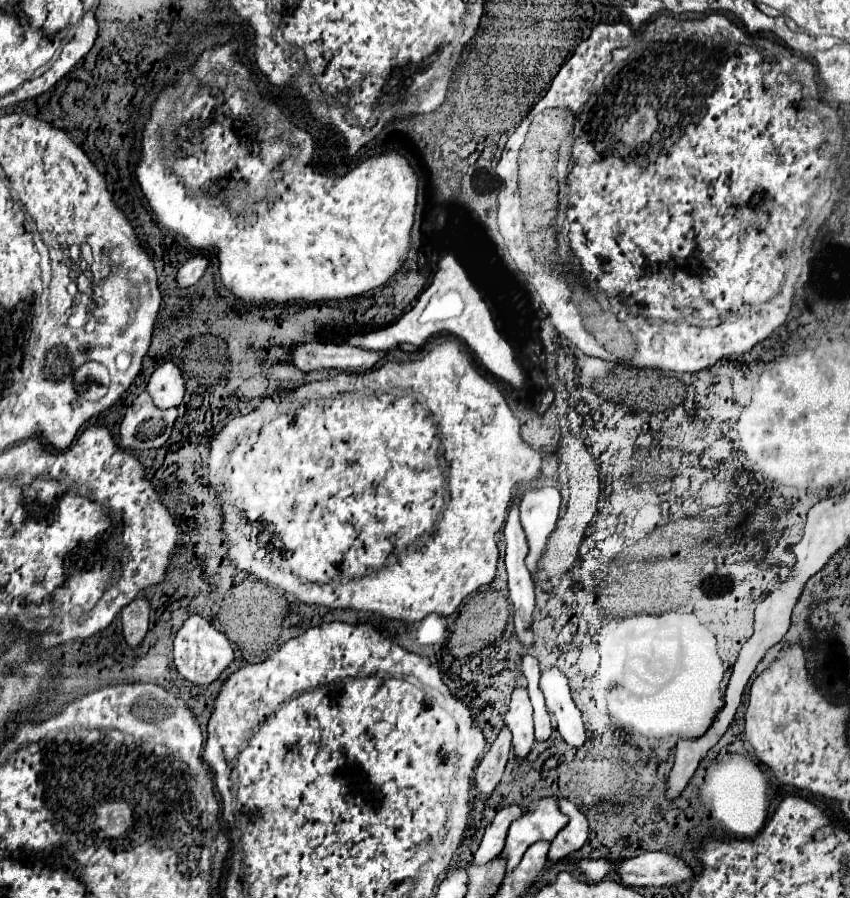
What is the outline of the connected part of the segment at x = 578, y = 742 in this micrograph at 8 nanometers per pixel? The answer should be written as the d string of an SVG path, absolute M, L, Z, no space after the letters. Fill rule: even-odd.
M548 668L540 676L540 690L546 698L548 710L556 718L562 738L570 746L582 746L586 742L586 732L582 724L582 714L570 698L568 678L558 668Z

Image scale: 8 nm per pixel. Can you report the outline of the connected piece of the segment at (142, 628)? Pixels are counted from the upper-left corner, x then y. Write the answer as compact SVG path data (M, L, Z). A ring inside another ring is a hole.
M144 594L136 596L132 604L124 606L120 612L122 626L124 626L124 638L130 646L138 646L148 630L148 614L150 614L150 604Z

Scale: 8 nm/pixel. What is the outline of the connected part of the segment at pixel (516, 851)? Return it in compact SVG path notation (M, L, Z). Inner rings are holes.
M548 796L532 802L526 814L522 814L510 826L504 852L500 852L500 856L504 856L506 862L506 874L512 872L512 868L516 868L528 846L532 846L538 840L552 842L560 828L566 826L568 818L558 810L556 800L558 796Z

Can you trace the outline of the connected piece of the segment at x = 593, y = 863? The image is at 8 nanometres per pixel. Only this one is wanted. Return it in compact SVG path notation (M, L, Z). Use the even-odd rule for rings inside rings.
M580 860L578 862L578 868L582 870L582 872L586 872L586 876L592 880L592 882L598 882L598 880L602 880L606 874L610 874L610 872L616 872L614 870L614 866L608 862L608 860Z

